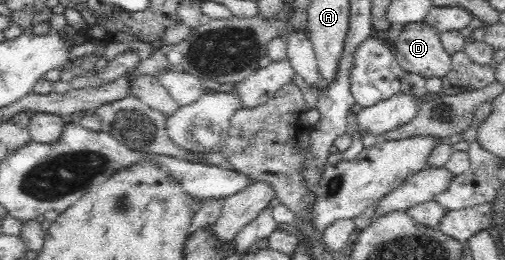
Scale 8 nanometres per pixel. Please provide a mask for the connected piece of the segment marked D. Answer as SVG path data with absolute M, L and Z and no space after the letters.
M423 21L403 25L401 34L393 44L393 50L397 65L407 75L417 74L427 80L443 78L451 70L452 57L443 49L439 33Z

